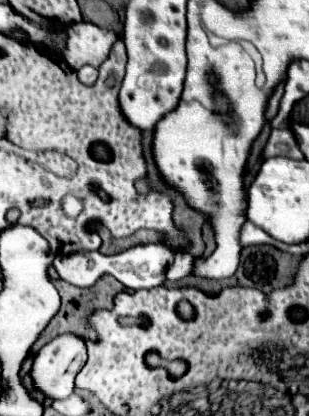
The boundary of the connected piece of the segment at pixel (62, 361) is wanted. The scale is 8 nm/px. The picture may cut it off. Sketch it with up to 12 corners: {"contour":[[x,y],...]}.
{"contour":[[65,332],[37,352],[31,376],[51,400],[73,394],[85,340]]}

